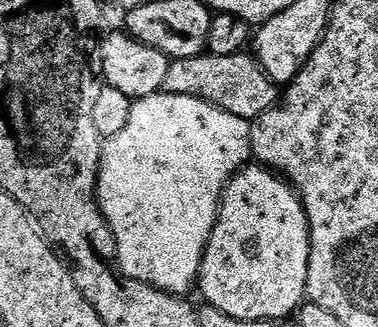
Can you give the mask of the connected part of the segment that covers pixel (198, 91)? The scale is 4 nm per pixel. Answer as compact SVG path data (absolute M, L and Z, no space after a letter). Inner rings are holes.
M205 54L185 60L173 60L166 70L163 91L179 96L193 96L249 122L278 103L278 85L248 54L239 56Z

